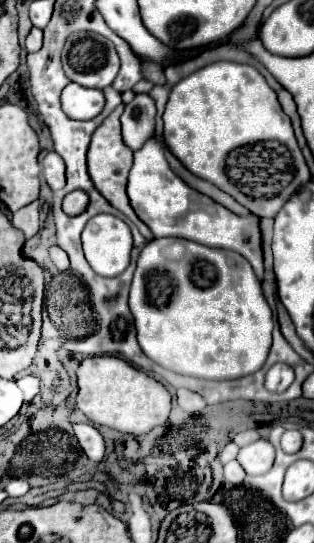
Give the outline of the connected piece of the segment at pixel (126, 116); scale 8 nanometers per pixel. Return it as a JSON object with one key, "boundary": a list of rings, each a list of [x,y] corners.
{"boundary":[[[135,94],[121,114],[121,136],[127,148],[139,150],[155,134],[155,102],[147,94]]]}

